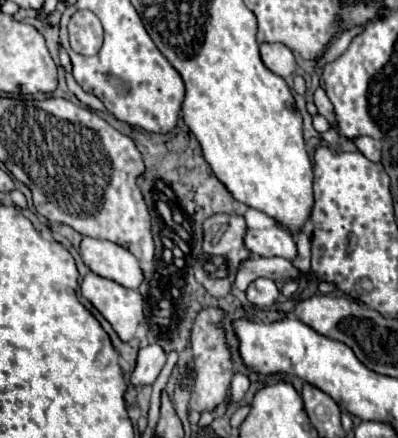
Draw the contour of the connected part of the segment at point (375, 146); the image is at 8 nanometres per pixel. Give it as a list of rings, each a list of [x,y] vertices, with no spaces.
[[[360,136],[354,140],[356,148],[372,162],[380,162],[380,150],[382,150],[382,142],[380,140],[374,140],[374,138],[368,138],[368,136]]]

